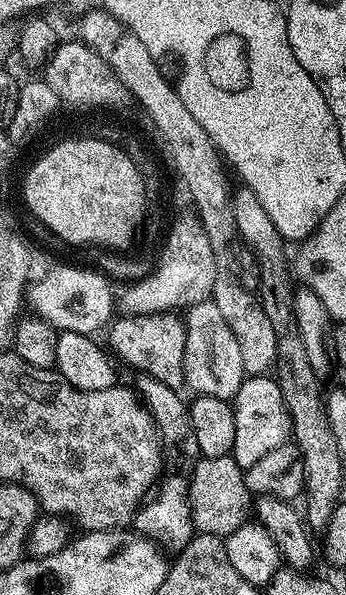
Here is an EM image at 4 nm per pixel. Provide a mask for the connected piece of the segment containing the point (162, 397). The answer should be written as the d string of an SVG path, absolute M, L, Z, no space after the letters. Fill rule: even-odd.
M140 376L138 380L138 392L159 429L159 440L163 443L166 468L172 469L175 473L168 472L162 478L154 496L138 509L135 513L133 529L139 536L148 537L154 545L159 546L160 550L178 551L184 549L197 532L191 518L191 482L184 476L190 474L201 456L197 447L197 438L193 432L191 411L188 402L186 400L183 402L179 398L180 390L169 387L152 377ZM179 473L183 473L183 477Z

